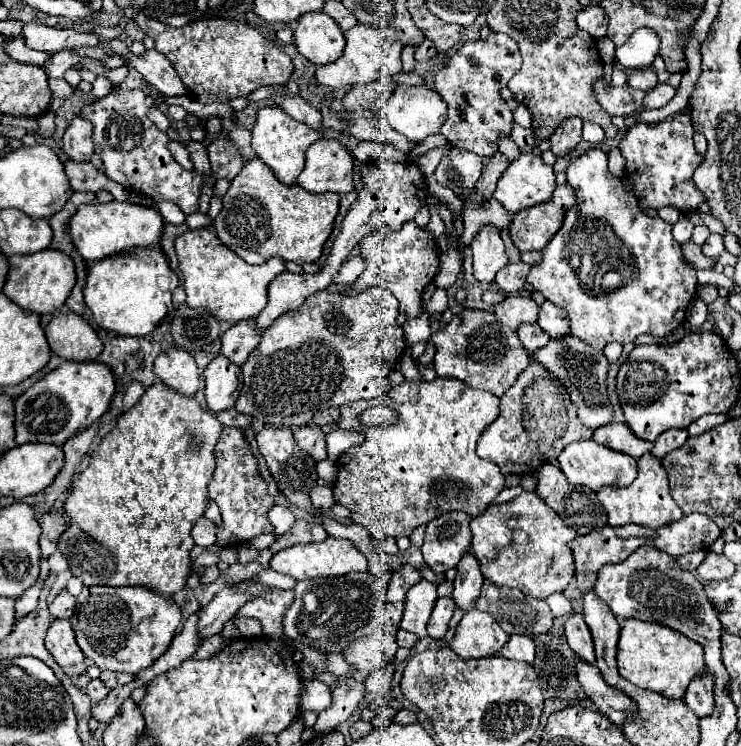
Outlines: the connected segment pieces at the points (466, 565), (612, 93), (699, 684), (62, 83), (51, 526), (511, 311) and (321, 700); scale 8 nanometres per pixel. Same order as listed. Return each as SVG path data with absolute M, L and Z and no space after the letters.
M469 550L463 554L459 566L457 566L457 578L455 578L455 590L453 590L453 600L457 606L461 606L465 612L473 608L483 584L483 574L479 560L475 554Z
M599 84L597 88L593 88L597 94L599 104L609 112L609 114L635 114L641 110L641 102L645 92L643 90L635 90L629 84L625 86L605 86Z
M703 668L701 676L695 676L685 692L687 706L699 716L709 716L713 712L713 672L709 668Z
M51 78L49 88L53 92L53 98L61 98L61 100L67 100L75 94L75 88L65 78L55 78L55 80Z
M59 510L59 516L51 516L51 514L43 514L39 518L39 524L41 524L41 560L49 558L55 550L57 550L57 540L63 532L63 510Z
M505 296L499 304L495 304L495 316L503 326L517 330L519 324L531 322L535 324L539 314L539 306L531 296Z
M305 680L303 696L301 696L301 710L321 712L331 704L331 688L321 680Z

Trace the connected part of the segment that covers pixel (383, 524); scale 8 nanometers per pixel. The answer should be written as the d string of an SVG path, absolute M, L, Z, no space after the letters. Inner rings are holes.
M435 378L433 382L425 382L425 380L423 380L423 382L403 382L401 386L393 386L391 396L387 396L387 402L382 404L393 408L393 410L399 414L399 418L395 420L393 426L387 426L387 428L363 428L363 426L357 422L357 414L363 412L365 408L373 406L373 400L359 400L359 402L345 404L345 406L341 408L341 420L337 422L339 428L353 428L355 432L361 432L361 434L365 436L365 442L359 444L359 446L349 448L347 452L343 452L343 454L337 458L339 476L337 476L337 482L335 482L335 486L333 486L333 496L335 496L335 500L337 500L341 506L345 506L345 508L351 510L349 520L355 522L355 524L365 526L365 528L369 530L369 534L373 536L373 540L379 542L379 540L385 540L387 536L411 536L411 532L413 532L417 526L427 524L427 522L431 522L433 518L437 518L437 516L441 516L441 514L447 514L447 512L451 512L451 510L465 510L467 514L477 516L477 512L483 512L483 508L487 508L487 506L495 500L495 496L505 488L505 476L499 472L499 468L497 468L493 462L483 460L483 458L479 458L479 456L475 454L477 438L483 434L483 430L485 430L485 428L497 418L497 414L499 414L499 398L497 398L497 396L493 396L493 394L487 392L487 390L475 390L475 388L463 384L463 382L459 382L459 380L455 380L455 378Z

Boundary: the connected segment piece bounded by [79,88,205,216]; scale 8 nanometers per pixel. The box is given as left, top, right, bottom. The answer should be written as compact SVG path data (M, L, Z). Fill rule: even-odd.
M115 88L105 98L87 104L81 108L79 116L91 120L93 124L93 142L95 152L105 164L105 174L121 184L125 190L135 194L145 194L155 202L169 200L177 204L185 216L199 210L199 196L205 182L205 176L197 170L185 170L175 162L169 152L169 136L161 132L151 120L149 110L159 108L157 102L139 88Z

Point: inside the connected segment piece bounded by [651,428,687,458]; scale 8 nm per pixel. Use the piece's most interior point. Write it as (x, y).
(673, 438)

